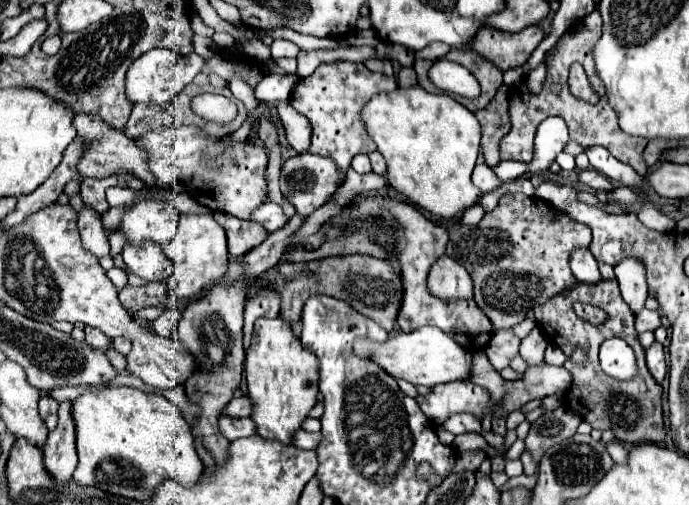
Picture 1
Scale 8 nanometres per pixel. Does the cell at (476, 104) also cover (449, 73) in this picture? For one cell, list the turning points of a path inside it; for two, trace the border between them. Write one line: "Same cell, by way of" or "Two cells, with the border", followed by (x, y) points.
Two cells, with the border (444, 59), (461, 64), (461, 66), (467, 68), (480, 84), (481, 93), (478, 98), (453, 96)

